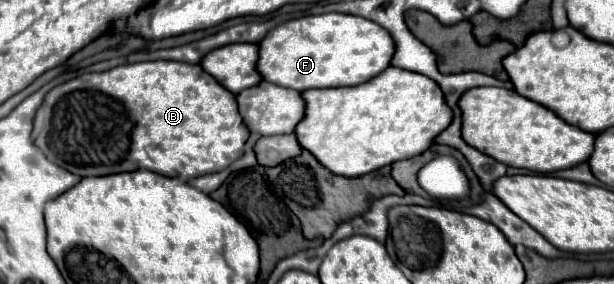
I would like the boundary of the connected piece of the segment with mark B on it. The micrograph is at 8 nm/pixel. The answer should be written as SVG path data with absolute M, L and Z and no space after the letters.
M148 61L120 65L104 73L84 73L54 87L36 113L32 137L50 161L80 177L148 169L190 181L206 173L218 173L238 161L244 155L250 131L240 119L240 111L236 111L236 95L202 71L200 65Z

